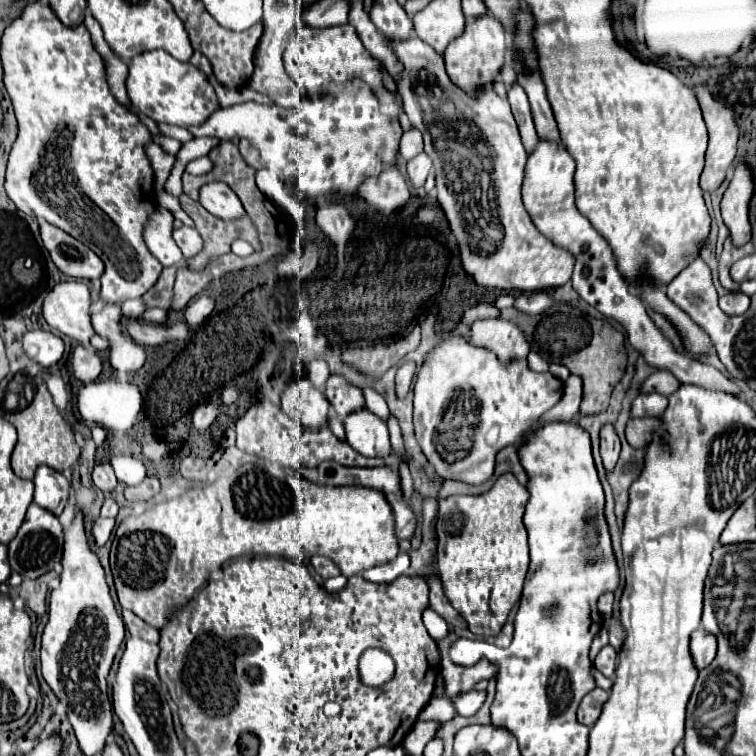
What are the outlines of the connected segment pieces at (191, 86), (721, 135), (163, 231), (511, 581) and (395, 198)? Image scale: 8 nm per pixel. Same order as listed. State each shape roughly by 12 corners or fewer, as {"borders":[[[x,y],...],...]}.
{"borders":[[[163,49],[129,61],[133,107],[199,125],[219,107],[207,77]],[[695,85],[709,129],[701,181],[711,193],[736,157],[735,111]],[[157,207],[143,239],[163,267],[183,261],[171,237],[173,215]],[[529,491],[439,501],[437,563],[469,631],[493,637],[529,567]],[[387,167],[357,193],[383,215],[411,197],[405,177]]]}

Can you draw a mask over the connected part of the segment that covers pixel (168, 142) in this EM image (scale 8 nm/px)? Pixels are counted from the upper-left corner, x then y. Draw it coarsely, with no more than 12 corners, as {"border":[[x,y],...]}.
{"border":[[151,135],[169,155],[177,155],[181,143],[163,135]]}

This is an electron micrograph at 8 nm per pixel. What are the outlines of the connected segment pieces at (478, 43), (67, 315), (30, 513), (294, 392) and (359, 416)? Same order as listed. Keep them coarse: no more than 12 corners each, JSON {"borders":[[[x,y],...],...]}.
{"borders":[[[495,17],[467,23],[443,53],[447,75],[473,95],[491,85],[507,37]],[[63,281],[47,295],[43,317],[87,345],[95,335],[89,287]],[[31,503],[9,547],[27,579],[55,567],[63,527]],[[307,377],[287,385],[281,409],[309,429],[327,423],[329,401]],[[367,407],[343,419],[347,443],[361,455],[389,455],[387,423]]]}

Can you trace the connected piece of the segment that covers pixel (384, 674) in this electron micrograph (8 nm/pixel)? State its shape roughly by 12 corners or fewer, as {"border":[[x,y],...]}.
{"border":[[369,649],[359,661],[361,681],[372,687],[391,680],[393,659]]}

